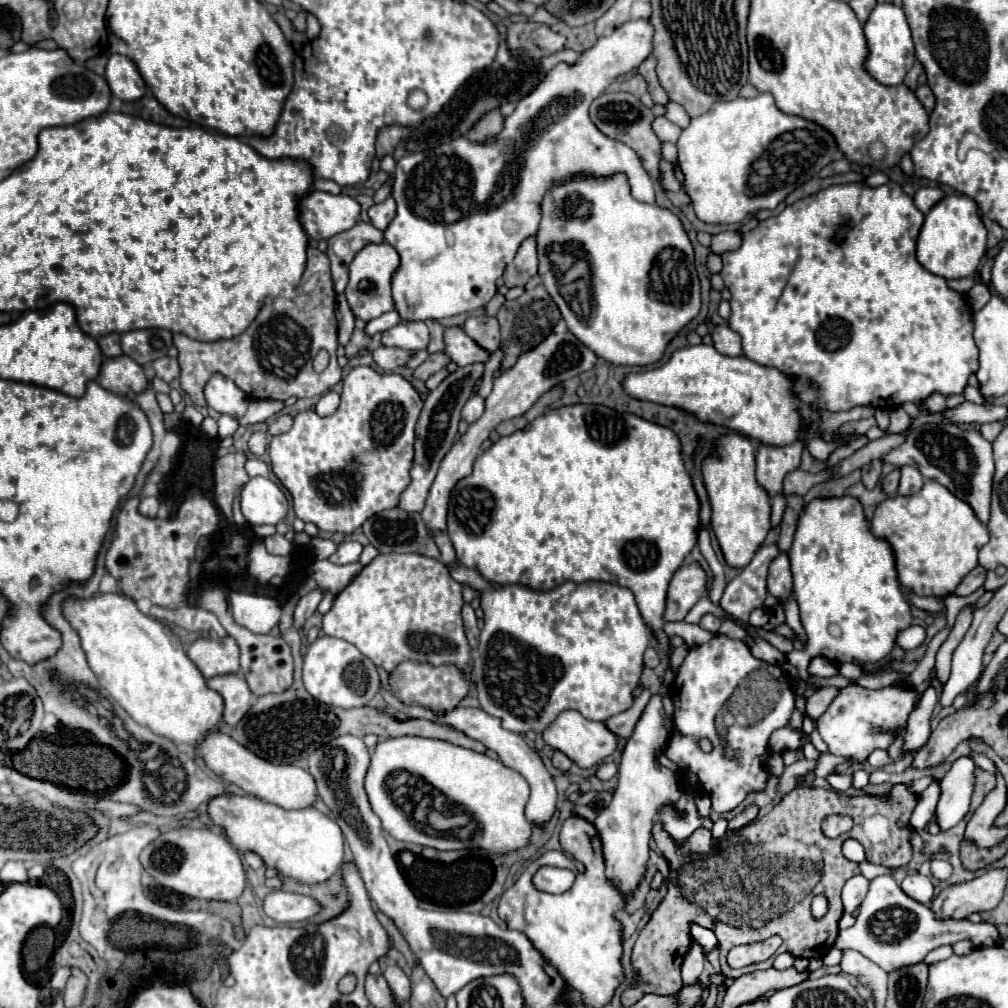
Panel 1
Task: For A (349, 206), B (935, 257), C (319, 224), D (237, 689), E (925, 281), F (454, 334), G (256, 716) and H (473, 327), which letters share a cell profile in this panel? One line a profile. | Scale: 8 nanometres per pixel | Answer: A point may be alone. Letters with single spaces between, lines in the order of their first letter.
A C
B
D
E
F
G
H

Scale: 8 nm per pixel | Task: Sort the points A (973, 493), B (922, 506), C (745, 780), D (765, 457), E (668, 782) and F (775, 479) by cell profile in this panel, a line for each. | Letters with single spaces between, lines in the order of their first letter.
A
B
C
D F
E

